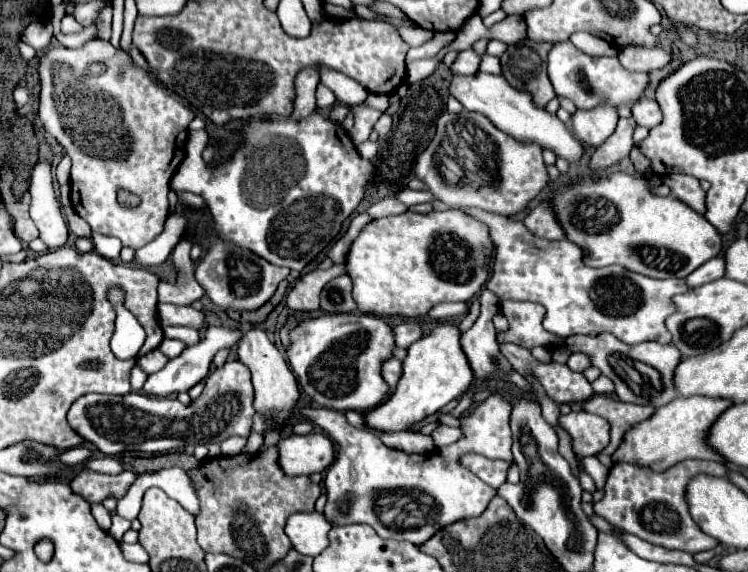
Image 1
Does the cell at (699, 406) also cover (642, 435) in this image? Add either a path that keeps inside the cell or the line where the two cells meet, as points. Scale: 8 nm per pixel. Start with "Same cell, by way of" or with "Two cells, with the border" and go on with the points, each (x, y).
Same cell, by way of (669, 411)

